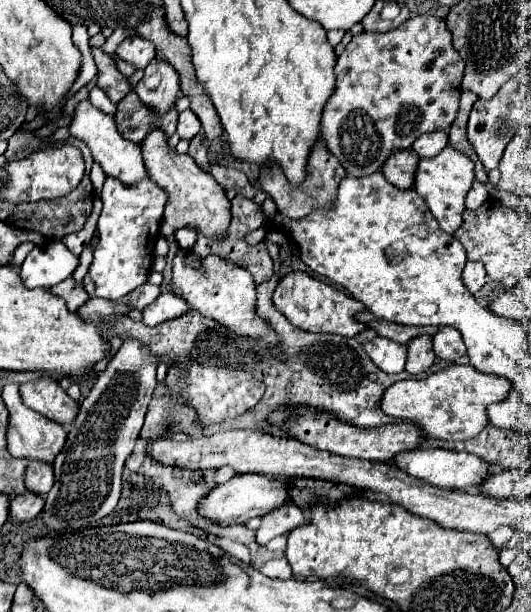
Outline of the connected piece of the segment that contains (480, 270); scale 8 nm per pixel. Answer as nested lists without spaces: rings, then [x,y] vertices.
[[[467,261],[465,269],[463,269],[463,283],[467,283],[467,289],[471,293],[477,293],[487,283],[487,273],[485,273],[483,263]]]

